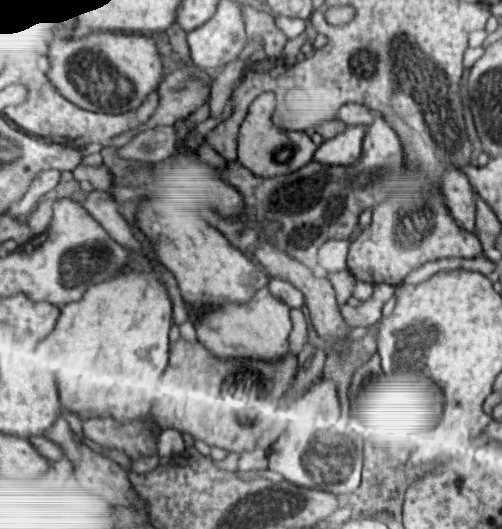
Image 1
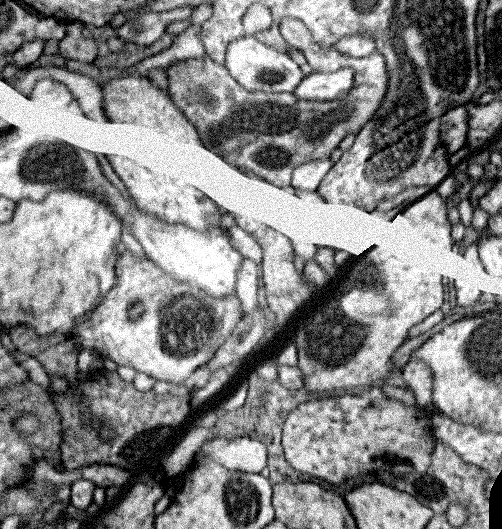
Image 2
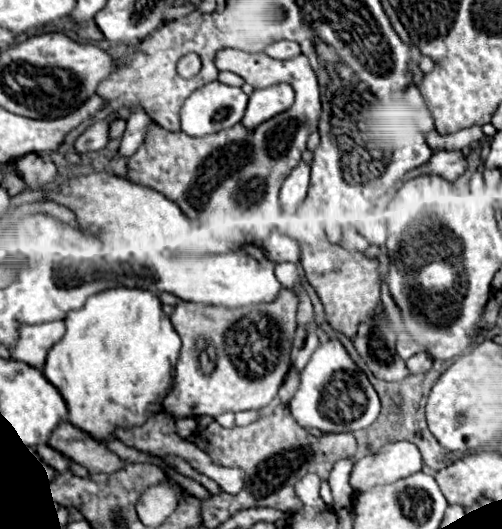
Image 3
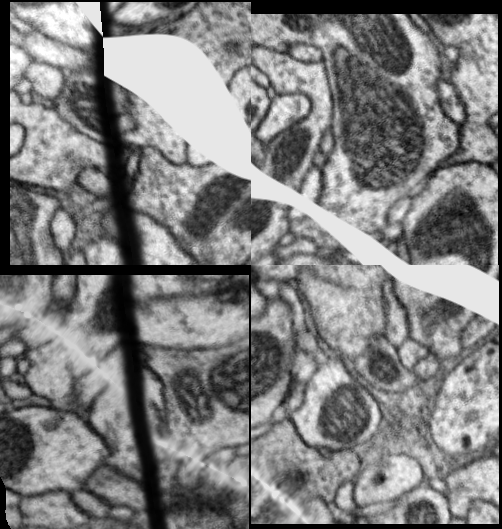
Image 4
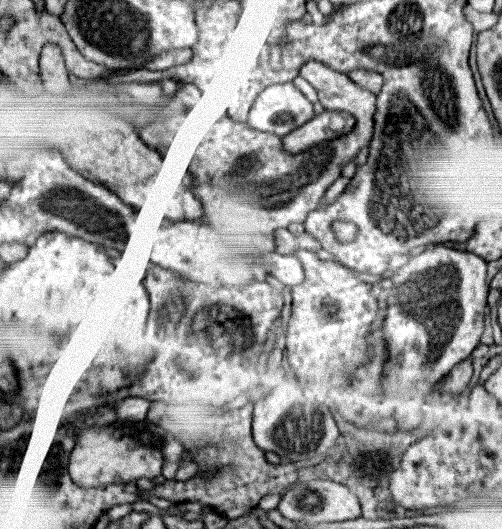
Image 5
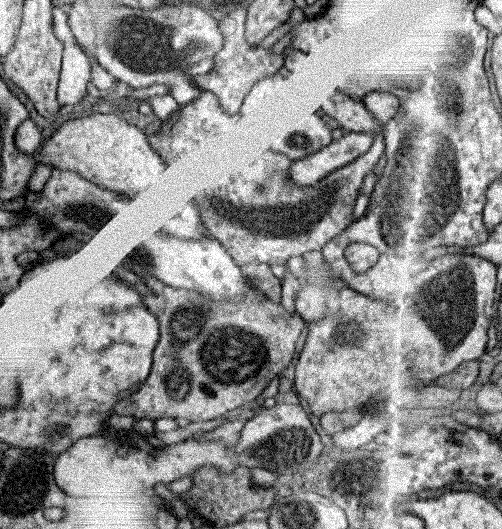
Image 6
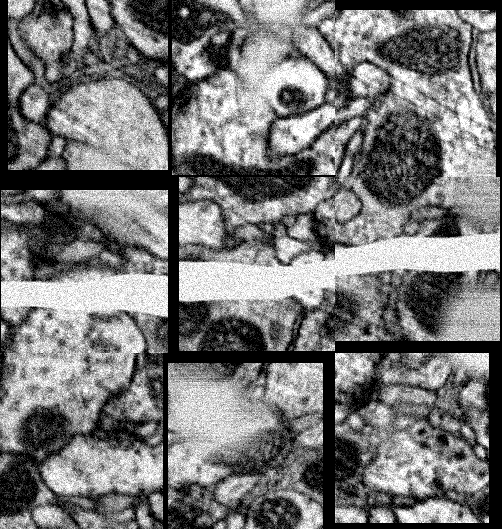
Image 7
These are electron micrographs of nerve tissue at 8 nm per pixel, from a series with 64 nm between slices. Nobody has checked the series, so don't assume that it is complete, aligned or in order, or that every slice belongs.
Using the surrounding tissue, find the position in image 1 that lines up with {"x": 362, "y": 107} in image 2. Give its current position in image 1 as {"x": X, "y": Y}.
{"x": 373, "y": 175}

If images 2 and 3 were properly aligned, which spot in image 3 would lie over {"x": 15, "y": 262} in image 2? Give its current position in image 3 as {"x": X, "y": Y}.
{"x": 83, "y": 367}

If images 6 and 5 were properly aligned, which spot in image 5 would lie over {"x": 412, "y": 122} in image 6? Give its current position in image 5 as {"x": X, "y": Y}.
{"x": 397, "y": 102}

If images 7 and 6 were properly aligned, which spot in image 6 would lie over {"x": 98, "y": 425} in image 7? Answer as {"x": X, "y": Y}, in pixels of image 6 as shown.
{"x": 110, "y": 427}

